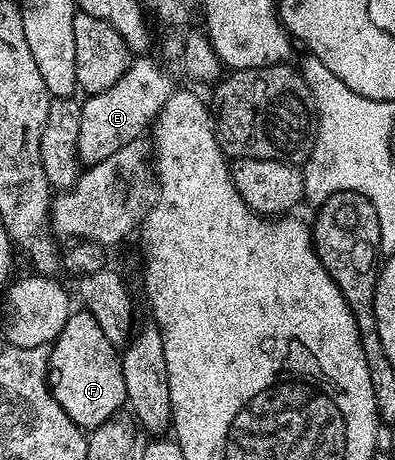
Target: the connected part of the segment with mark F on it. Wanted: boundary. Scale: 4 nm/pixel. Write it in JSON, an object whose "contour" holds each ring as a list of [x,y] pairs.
{"contour":[[[86,309],[72,310],[65,321],[65,329],[61,329],[54,343],[50,344],[47,385],[57,405],[61,405],[71,420],[84,429],[99,427],[109,421],[109,417],[124,410],[127,394],[120,352]]]}

